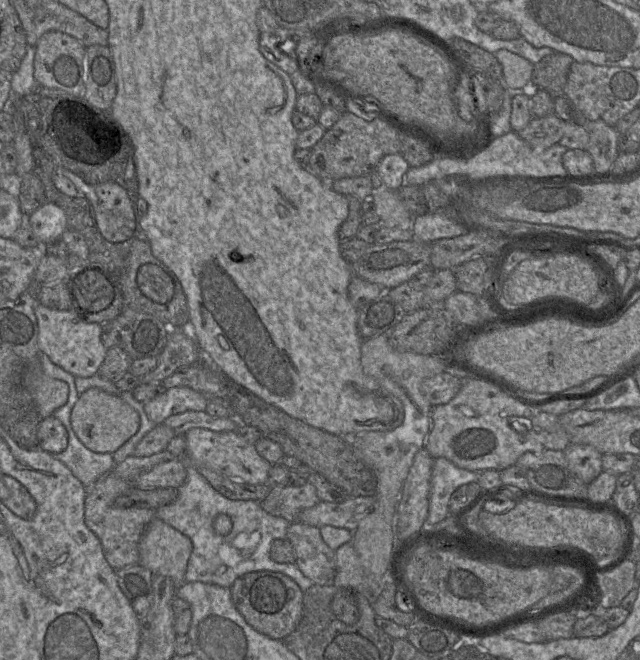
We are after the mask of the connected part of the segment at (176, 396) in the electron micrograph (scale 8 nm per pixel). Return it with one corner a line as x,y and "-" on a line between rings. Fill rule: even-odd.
174,387
144,404
147,417
161,425
168,417
186,411
204,412
209,399
188,387

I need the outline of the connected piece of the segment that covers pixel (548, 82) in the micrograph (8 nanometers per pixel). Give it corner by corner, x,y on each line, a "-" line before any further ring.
554,52
533,64
532,86
548,92
554,99
564,95
564,88
573,58

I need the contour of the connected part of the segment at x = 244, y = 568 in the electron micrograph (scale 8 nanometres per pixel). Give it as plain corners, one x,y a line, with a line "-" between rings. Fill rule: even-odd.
187,463
186,471
187,478
177,489
176,499
155,510
155,517
191,540
192,553
185,573
186,582
203,582
230,588
237,578
249,572
273,571
290,577
303,592
315,584
303,575
295,563
278,563
270,558
272,542
286,539
290,522
270,515
258,501
224,497
193,465
-
219,514
228,515
232,521
232,529
226,535
217,534
213,528
213,521

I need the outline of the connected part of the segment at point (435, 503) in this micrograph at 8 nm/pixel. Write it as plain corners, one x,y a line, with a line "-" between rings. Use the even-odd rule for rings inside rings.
444,457
434,459
426,525
435,525
445,519
449,515
452,493
461,485
478,482
479,473
459,468

